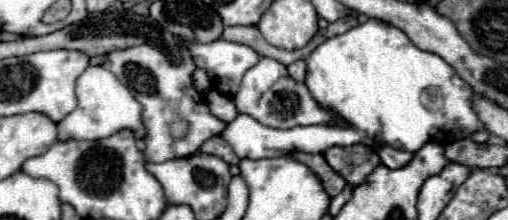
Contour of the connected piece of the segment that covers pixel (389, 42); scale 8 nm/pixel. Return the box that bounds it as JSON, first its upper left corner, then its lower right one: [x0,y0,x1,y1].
[222,19,486,159]

